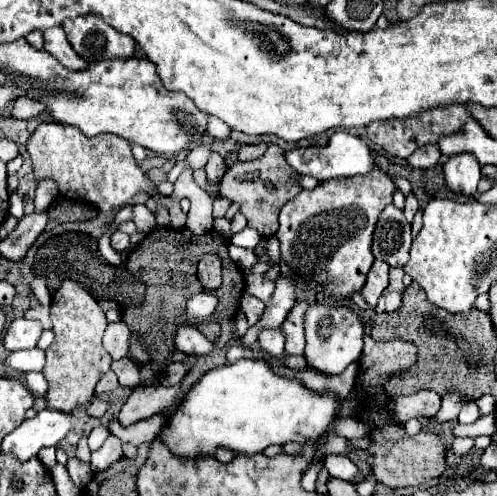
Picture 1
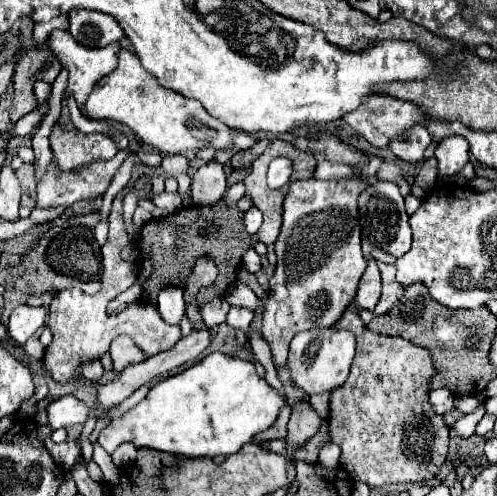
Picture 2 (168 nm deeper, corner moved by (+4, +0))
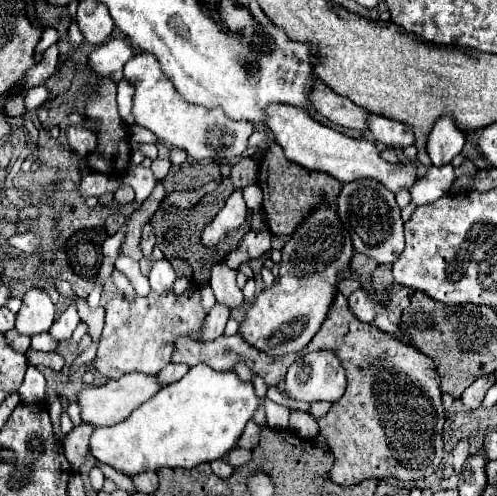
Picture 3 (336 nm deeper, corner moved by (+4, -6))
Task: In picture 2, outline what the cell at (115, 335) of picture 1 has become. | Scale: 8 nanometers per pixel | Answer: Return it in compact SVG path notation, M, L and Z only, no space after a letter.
M116 337L110 345L110 355L112 355L112 361L114 361L114 369L120 373L126 365L130 363L138 363L138 361L144 361L146 357L142 355L142 351L132 343L130 337Z

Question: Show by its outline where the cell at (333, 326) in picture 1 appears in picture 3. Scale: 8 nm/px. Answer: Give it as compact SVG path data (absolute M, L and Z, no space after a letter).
M314 351L290 365L284 385L288 397L334 403L346 391L346 375L332 351Z

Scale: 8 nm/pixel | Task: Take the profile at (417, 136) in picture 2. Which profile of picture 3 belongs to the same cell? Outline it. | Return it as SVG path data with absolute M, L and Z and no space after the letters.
M368 115L368 129L376 137L378 143L394 149L402 149L406 145L414 143L414 133L408 125L400 121L392 121L382 115Z

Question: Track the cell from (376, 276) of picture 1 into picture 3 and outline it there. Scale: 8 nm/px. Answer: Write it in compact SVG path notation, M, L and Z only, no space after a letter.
M356 289L348 297L348 307L356 315L356 319L360 319L364 323L372 323L374 317L376 317L376 303L374 303L372 297L366 295L364 289Z

